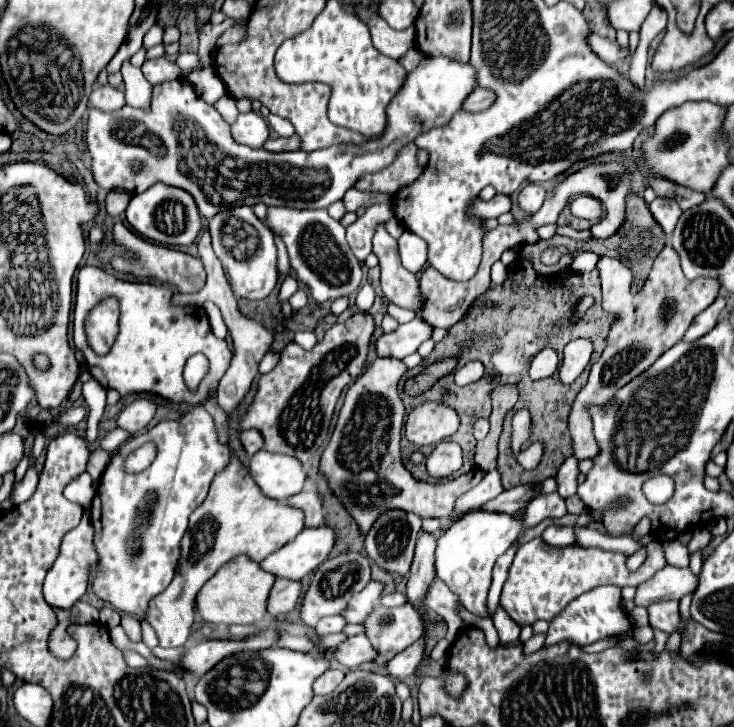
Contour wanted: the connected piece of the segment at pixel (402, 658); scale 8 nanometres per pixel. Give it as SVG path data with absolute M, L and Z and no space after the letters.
M423 638L417 640L415 644L411 644L411 648L403 650L399 656L395 656L391 660L391 664L387 664L387 674L391 678L397 678L399 682L403 682L407 676L411 676L415 672L419 660L423 660Z

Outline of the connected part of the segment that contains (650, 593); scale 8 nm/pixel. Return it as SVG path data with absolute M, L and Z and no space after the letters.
M665 566L643 586L637 586L635 604L649 606L659 600L681 600L685 594L695 592L697 578L689 568Z

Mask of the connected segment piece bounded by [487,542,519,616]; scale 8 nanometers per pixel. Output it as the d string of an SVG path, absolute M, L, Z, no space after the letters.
M513 542L513 544L507 548L507 552L497 558L497 564L495 564L495 568L493 568L493 582L491 582L489 596L487 596L487 604L489 604L489 606L487 606L487 612L489 612L491 616L495 614L495 610L497 610L497 606L499 606L501 588L503 588L503 584L505 584L505 580L507 580L507 572L509 572L509 566L511 566L511 562L513 562L513 556L515 556L517 548L519 548L519 546L515 546L515 542Z

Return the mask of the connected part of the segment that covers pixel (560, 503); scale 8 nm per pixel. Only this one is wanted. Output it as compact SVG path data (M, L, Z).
M557 492L547 494L547 496L539 496L527 506L527 512L523 516L521 532L529 530L529 528L535 528L535 524L543 522L545 518L561 518L565 514L567 514L565 500Z

